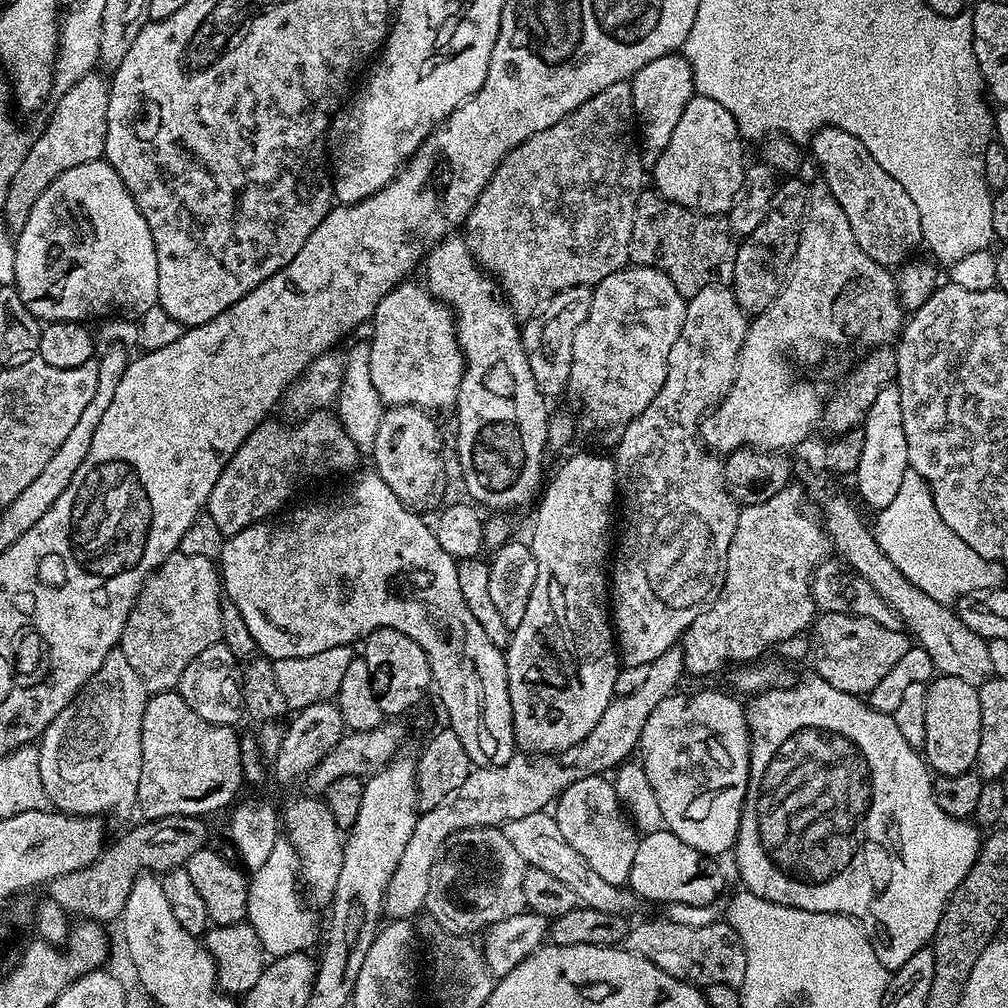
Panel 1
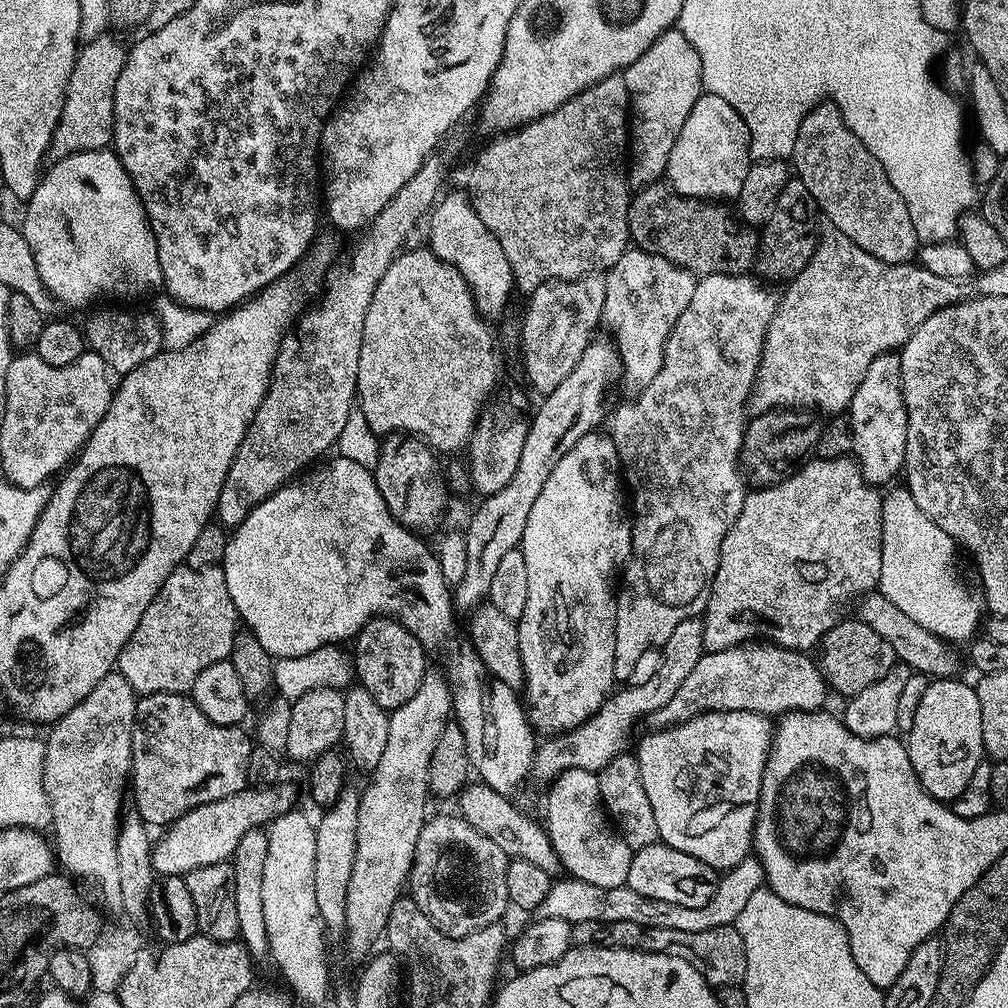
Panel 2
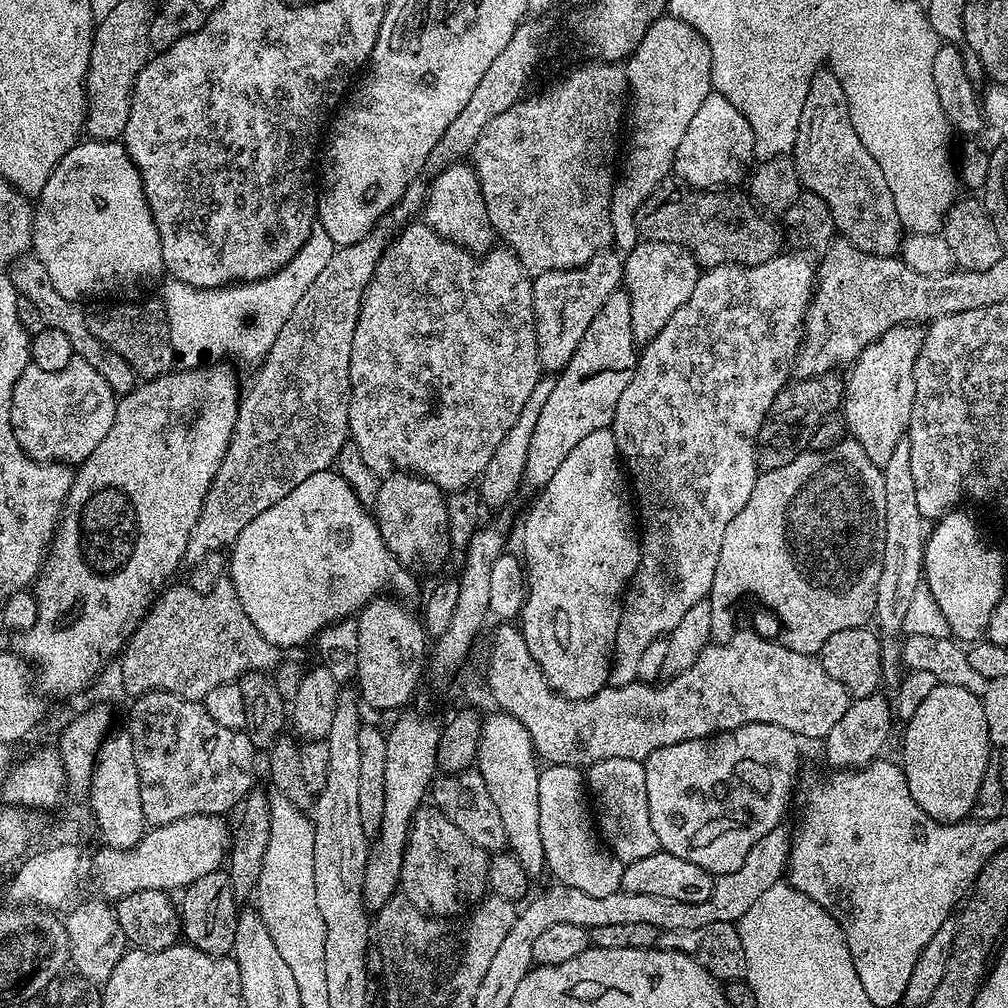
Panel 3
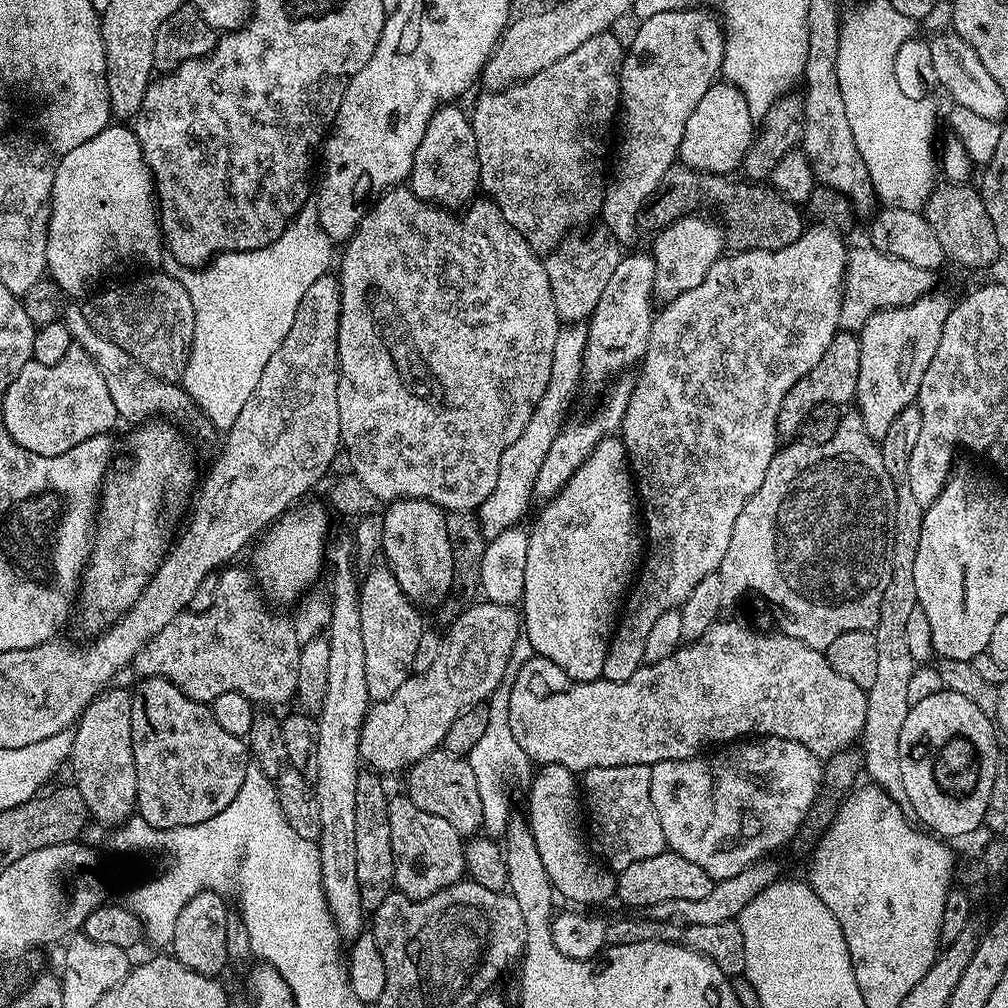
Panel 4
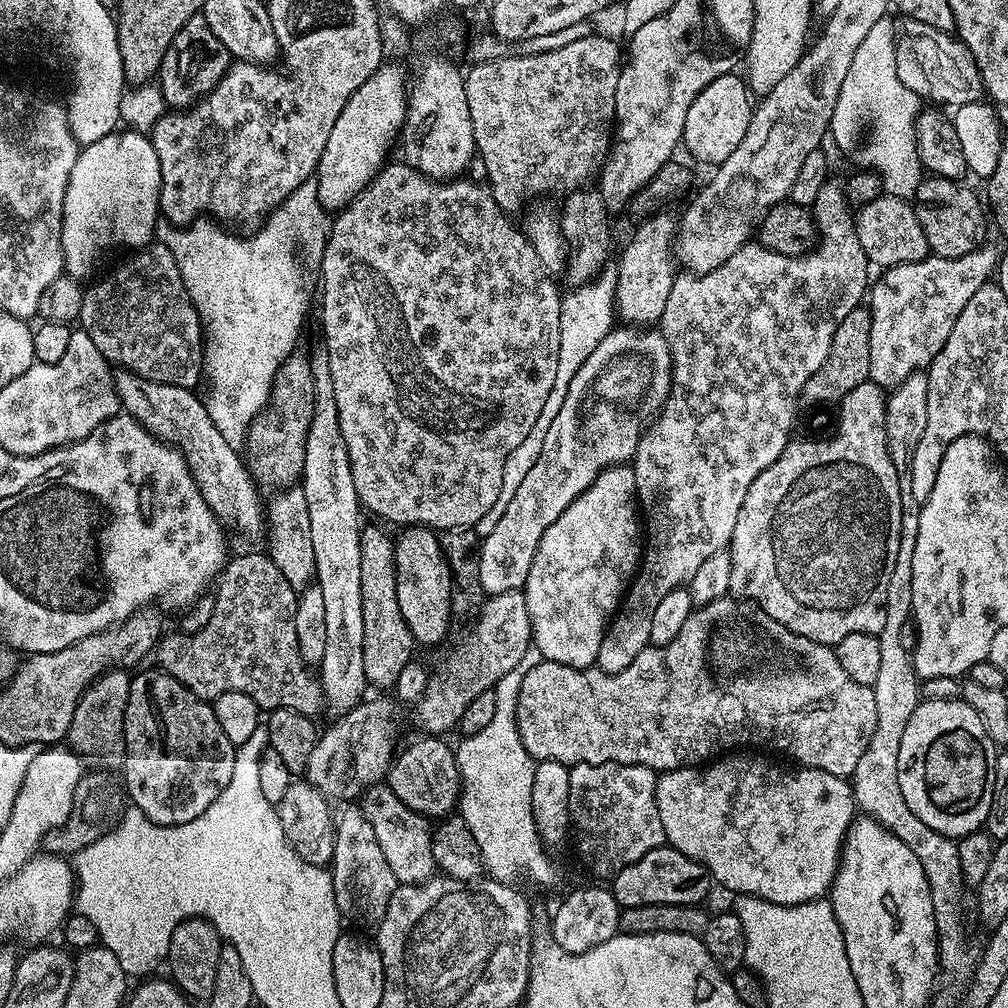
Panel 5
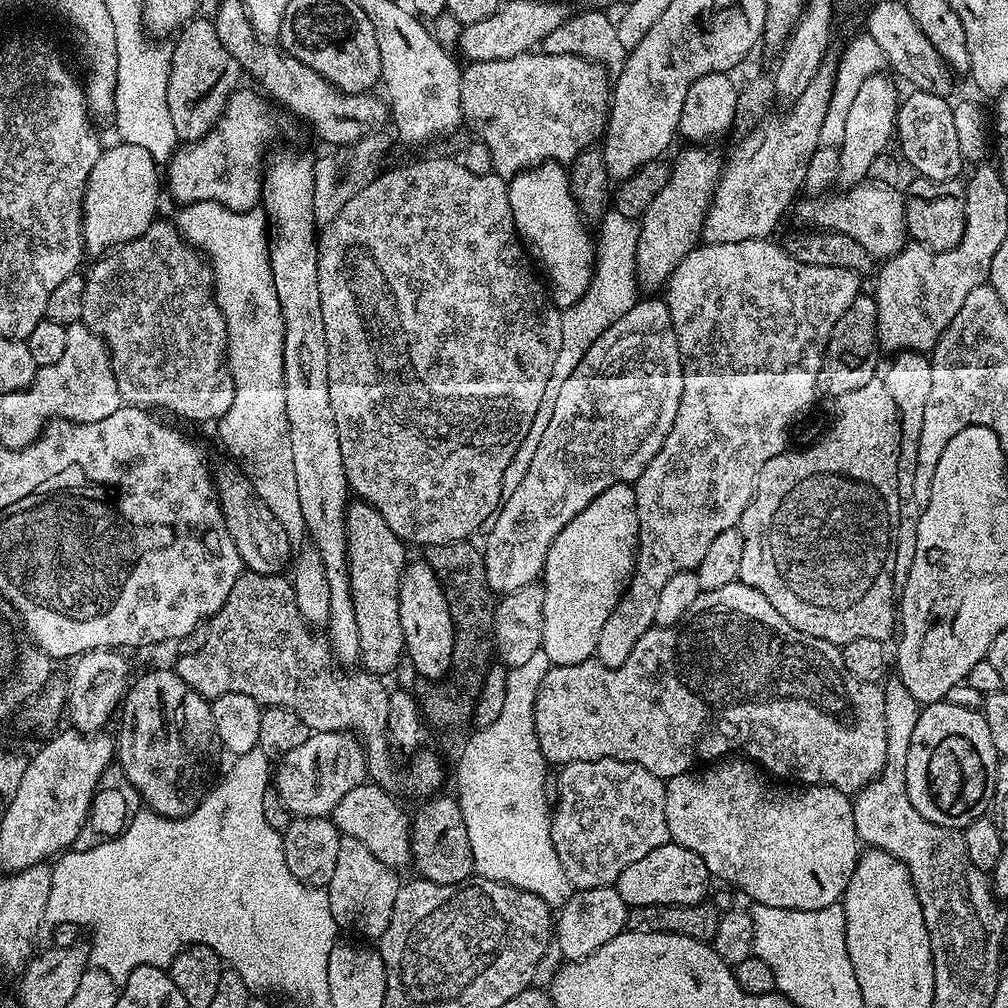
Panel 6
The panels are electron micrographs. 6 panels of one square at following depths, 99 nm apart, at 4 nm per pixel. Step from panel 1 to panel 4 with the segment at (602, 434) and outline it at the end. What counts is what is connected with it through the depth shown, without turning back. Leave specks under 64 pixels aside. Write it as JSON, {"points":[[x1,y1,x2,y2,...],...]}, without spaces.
{"points":[[700,214,687,216,655,233,653,240,656,241,650,247,650,255,654,262,652,294,657,301,667,302,678,298,678,294,686,290,694,290,694,286,706,278,710,266,714,266,714,262,725,255,725,229,715,219,704,218]]}

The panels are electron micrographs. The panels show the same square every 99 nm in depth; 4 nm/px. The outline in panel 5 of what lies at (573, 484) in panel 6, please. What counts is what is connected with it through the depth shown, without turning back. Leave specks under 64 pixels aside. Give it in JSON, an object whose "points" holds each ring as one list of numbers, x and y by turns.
{"points":[[618,326,608,332,606,338,602,338,602,342,598,342,598,346,594,346,594,354,590,354,590,358,586,358,586,362,582,362,582,370,578,370,578,374,574,374,574,382,570,382,570,386,566,390,566,398,562,403,562,408,556,415,554,422,551,423,550,430,546,433,546,440,542,445,542,452,538,457,538,462,534,463,529,474,523,479,522,484,518,486,518,490,514,492,514,498,511,498,510,504,506,506,505,513,502,514,502,518,499,519,495,529,491,531,489,536,483,537,480,545,478,574,482,578,482,586,488,596,521,591,526,578,530,574,530,566,534,562,534,556,538,550,538,542,542,542,542,534,546,534,546,530,556,521,558,514,562,514,562,510,566,510,566,506,570,506,570,502,574,502,574,498,578,498,578,494,582,494,582,490,590,487,594,482,594,478,598,478,598,474,604,468,612,468,616,464,628,464,635,457,640,441,645,439,646,429,655,421,664,408,666,393,670,388,669,373,671,371,672,355,670,354,670,346,666,342,663,332,659,330,641,330,636,326]]}

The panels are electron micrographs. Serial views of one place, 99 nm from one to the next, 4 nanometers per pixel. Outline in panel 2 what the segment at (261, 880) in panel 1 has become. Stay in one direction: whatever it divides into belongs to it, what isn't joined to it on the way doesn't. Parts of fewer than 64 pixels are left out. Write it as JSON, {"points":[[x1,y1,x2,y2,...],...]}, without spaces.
{"points":[[293,810,267,825,266,833,269,853,262,875,262,903,270,959,280,967,297,1001,320,1004,327,996,329,999,330,988,328,992,328,960,324,957,326,933,314,894,316,824,308,821,300,810]]}

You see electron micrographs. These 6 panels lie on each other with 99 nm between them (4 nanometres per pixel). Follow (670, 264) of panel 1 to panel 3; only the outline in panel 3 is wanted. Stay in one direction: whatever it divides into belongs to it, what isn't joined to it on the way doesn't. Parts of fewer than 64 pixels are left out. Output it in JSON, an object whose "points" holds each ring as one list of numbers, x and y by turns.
{"points":[[679,178,662,181,658,190,654,190,654,194,650,194,650,198,646,198,642,206,638,206,636,215,636,225,643,239,682,246,704,270,717,268,723,264,744,264,749,268,770,262,775,256,781,255,780,243,783,245,786,237,781,225,777,221,775,224,772,220,775,219,769,218,752,203,752,198,747,191,737,190,732,186,692,188]]}

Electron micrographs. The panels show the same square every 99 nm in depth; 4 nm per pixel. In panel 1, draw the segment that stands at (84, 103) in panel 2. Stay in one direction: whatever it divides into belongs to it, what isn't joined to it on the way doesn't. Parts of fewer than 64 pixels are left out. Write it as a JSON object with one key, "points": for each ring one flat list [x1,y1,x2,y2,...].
{"points":[[99,71,87,72,74,86,59,93,56,105,52,108,52,117,48,125,40,132,37,140,29,143,18,166,18,174,10,182,6,194,6,202,2,205,2,219,8,224,8,231,19,234,22,226,26,226,26,218,38,202,38,198,66,170,78,166,82,162,94,162,101,159,106,146,106,110,108,109,109,81]]}

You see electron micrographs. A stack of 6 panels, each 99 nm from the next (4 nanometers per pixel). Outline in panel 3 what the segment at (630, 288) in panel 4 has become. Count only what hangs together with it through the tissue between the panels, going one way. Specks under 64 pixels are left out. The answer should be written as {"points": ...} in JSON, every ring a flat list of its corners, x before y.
{"points":[[623,290,612,292,602,302,602,310,594,314,594,322,590,322,586,334,582,334,582,342,578,342,578,350,574,350,574,358,562,369,554,379,554,390,550,390,550,398,542,407,542,414,535,423,534,435,530,439,529,453,526,455,526,468,523,478,525,485,539,490,554,478,554,470,562,466,562,458,586,438,586,434,594,434,594,430,611,428,614,410,618,406,618,398,622,398,622,390,630,386,630,378,634,378,638,359,638,341,632,333,630,322,630,298]]}

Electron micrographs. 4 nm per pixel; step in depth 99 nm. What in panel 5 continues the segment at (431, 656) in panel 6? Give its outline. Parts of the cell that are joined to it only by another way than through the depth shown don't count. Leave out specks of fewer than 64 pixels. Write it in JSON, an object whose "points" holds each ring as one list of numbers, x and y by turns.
{"points":[[408,526,399,537,395,537,396,545,396,589,398,590,398,606,402,609,402,618,406,618,406,626,410,626,410,634,417,645,440,644,448,632,448,624,452,619,452,571,444,557,439,535,431,528]]}

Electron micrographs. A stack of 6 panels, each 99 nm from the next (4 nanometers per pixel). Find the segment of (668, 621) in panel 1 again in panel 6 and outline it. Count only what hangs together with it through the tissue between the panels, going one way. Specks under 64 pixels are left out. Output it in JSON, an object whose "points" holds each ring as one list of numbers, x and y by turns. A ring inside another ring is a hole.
{"points":[[877,74,866,78,858,89,849,112,846,113,846,134,838,146,840,149,840,161,835,183,840,186,859,186,865,183,866,177,871,173,872,163,877,158,883,157,884,152,894,140,896,131,896,109,898,107,898,95,892,85,891,75],[730,242,732,248,726,248,723,244,700,244,704,252,693,247,692,251,676,264,672,271,672,277,667,282,666,303,668,313,672,319,672,329,676,335,676,345,680,348,680,359,684,361,684,385,682,386,682,402,678,406,678,414,674,418,674,426,666,438,666,442,654,454,654,458,642,470,642,474,634,482,636,490,636,509,638,510,638,522,640,523,640,547,636,549,636,568,632,571,632,578,628,582,628,588,622,594,618,606,606,618,606,626,602,626,602,634,598,634,598,646,596,647,595,659,602,661,606,666,617,668,630,658,630,650,634,650,634,642,646,634,655,624,654,609,658,607,658,594,662,594,662,586,674,578,679,572,691,572,702,562,706,550,710,550,710,542,722,534,722,530,730,530,737,527,750,502,750,498,756,489,758,474,762,474,762,466,770,462,779,452,789,447,787,428,791,426,792,419,799,412,807,413,812,399,818,396,816,379,820,373,820,367,824,361,824,352,828,349,828,339,842,314,846,314,846,306,854,302,856,296,861,295,861,277,851,268,835,268,834,266,814,266,809,264,806,268,800,268,802,262,798,262,787,252,780,256,783,248,776,252,780,244,775,243,772,247,772,256,736,256,736,242],[764,288,764,316,756,312,756,292]]}

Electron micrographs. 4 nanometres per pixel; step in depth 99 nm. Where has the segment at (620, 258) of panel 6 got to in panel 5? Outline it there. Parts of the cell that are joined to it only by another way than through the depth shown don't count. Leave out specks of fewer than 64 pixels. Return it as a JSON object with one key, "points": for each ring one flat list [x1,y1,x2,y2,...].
{"points":[[608,266,603,269,588,284,581,288,575,288,561,299,560,313,558,314,558,374,554,378,554,386,550,389,550,395,546,398,546,403,542,406,542,411,538,414,538,419,534,426,530,428,530,433,526,434,525,441,517,450,512,450,502,472,502,490,499,491,499,500,479,519,475,524,474,531,477,536,483,538,489,536,495,529,502,514,505,513,506,506,514,498,514,492,529,474,534,463,538,462,538,457,542,452,542,445,546,440,546,433,550,430,550,425,554,422,556,415,562,408,562,403,566,398,566,390,570,382,574,382,574,374,582,370,582,362,594,354,594,346,606,338,606,334,613,330,616,315,616,270,615,267]]}

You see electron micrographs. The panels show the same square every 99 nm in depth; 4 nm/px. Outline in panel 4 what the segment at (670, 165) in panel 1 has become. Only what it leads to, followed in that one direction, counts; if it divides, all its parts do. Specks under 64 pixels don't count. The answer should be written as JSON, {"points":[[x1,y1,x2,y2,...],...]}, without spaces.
{"points":[[717,82,702,94,694,114,686,122,686,134,682,134,679,163,699,172,713,172,716,176,728,176,743,165,746,154,754,143,754,118,746,98,733,84]]}

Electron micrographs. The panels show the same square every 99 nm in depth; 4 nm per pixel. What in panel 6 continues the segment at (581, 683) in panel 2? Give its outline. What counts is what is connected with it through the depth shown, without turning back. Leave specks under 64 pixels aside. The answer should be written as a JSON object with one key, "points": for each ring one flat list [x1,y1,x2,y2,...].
{"points":[[631,483,610,486,582,514,578,514,554,538,546,554,542,573,542,649,549,655,552,666,580,664,593,659,598,646,598,634,606,626,606,618,618,606,636,568,636,549,640,547,640,523,636,509,636,490]]}

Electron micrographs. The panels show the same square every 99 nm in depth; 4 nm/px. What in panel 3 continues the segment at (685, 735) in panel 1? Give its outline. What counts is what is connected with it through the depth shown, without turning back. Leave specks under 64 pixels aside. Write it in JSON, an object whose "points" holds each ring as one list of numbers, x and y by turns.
{"points":[[766,722,743,724,729,732,718,732,715,736,705,736,703,740,687,740,678,742,674,746,662,746,662,750,654,750,642,761,646,770,646,802,650,802,650,823,654,826,654,834,658,834,658,842,663,851,674,854,678,858,686,858,686,862,694,862,694,866,702,866,712,877,730,874,730,870,738,870,742,866,750,846,758,842,758,838,766,838,770,830,781,827,780,819,792,800,792,787,796,784,796,775,800,772,800,744,801,737,790,730,782,730,782,726,770,726]]}

